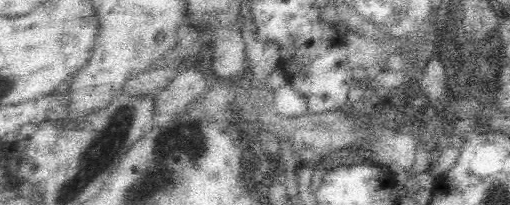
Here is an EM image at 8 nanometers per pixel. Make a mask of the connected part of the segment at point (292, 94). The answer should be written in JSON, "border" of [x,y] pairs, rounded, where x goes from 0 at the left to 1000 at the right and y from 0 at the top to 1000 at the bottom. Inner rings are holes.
{"border":[[[565,385],[559,410],[533,439],[529,468],[533,473],[533,517],[557,576],[586,571],[610,546],[602,473],[586,454]]]}

